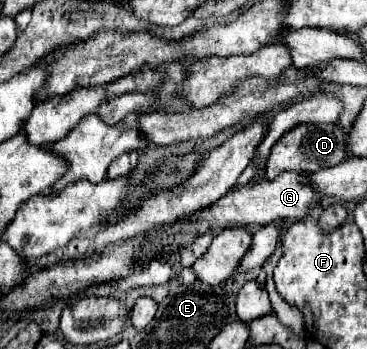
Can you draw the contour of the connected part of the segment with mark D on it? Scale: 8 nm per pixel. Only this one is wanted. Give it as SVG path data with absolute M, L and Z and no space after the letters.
M301 124L289 130L271 150L265 168L267 180L275 180L285 170L303 170L305 174L309 174L321 168L337 166L339 162L345 160L345 138L347 138L345 132L335 124Z

